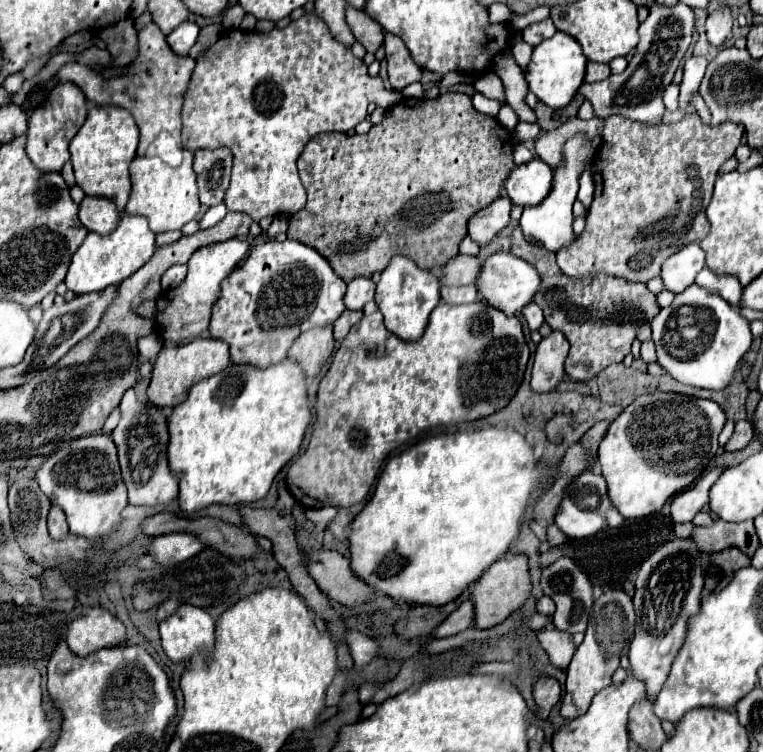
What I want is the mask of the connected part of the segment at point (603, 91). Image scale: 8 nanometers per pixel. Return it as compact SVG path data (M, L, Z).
M678 2L672 8L654 4L650 8L648 18L640 24L640 30L638 30L640 42L636 46L636 54L628 62L628 68L622 74L612 74L610 78L602 82L594 82L594 84L584 82L580 86L578 92L584 94L586 100L592 102L594 114L600 118L618 114L618 116L626 116L626 118L632 118L636 122L650 124L650 126L660 124L666 112L662 96L664 96L666 86L672 82L672 76L684 52L688 50L692 42L694 22L696 22L694 12L688 10L688 6L684 6L682 2Z

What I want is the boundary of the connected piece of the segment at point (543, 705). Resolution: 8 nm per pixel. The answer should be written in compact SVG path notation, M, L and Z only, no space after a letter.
M540 678L534 682L534 698L538 704L538 718L546 720L550 708L560 700L560 684L556 678Z

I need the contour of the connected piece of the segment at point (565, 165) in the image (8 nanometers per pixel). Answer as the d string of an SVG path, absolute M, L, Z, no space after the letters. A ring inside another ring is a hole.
M574 136L564 146L564 162L556 168L556 184L552 184L552 192L546 200L542 200L538 206L526 206L524 214L520 218L520 228L524 232L524 238L544 246L546 250L560 250L568 242L572 242L576 236L572 232L572 204L578 194L578 178L584 172L584 166L594 158L592 144L586 142L582 136Z

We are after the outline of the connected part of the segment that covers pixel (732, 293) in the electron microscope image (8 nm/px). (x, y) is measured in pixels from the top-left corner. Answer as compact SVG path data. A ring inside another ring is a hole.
M704 268L698 276L696 276L696 284L704 286L704 290L720 294L728 304L738 306L740 298L742 298L742 286L738 282L736 276L720 276L710 272L708 268Z

